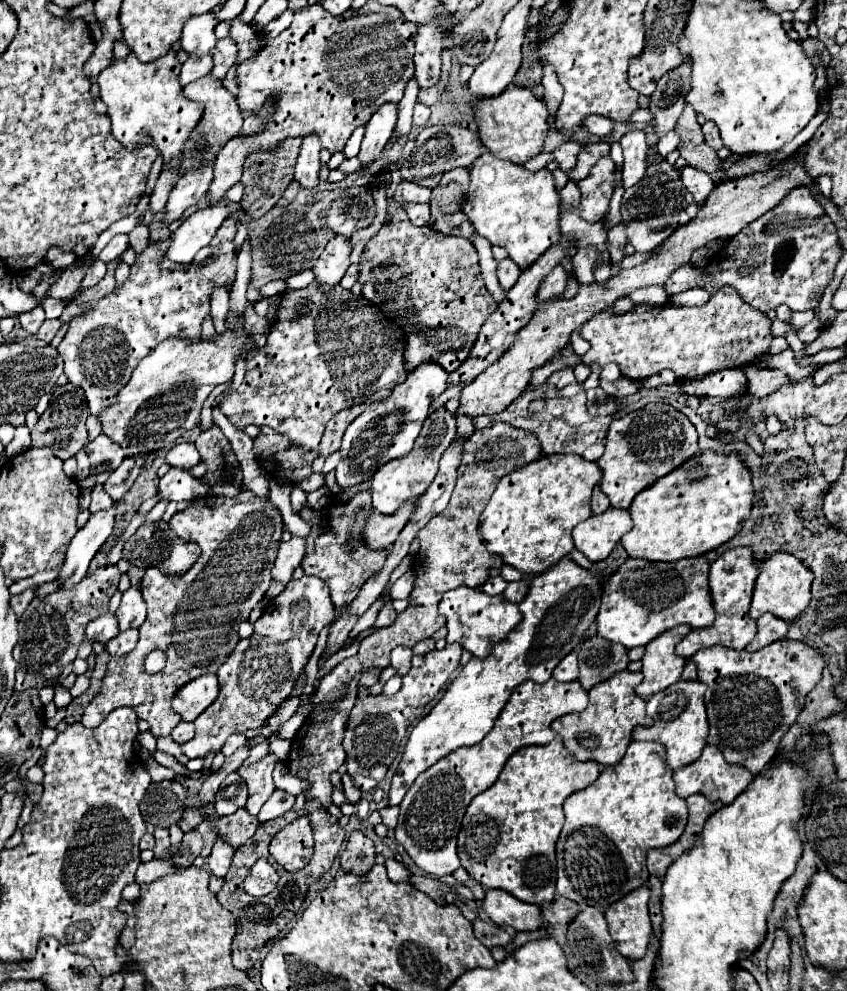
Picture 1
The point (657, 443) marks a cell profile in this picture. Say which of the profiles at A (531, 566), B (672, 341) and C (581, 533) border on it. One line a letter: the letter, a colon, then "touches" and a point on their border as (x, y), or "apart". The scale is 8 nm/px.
A: touches (601, 472)
B: apart
C: touches (619, 507)

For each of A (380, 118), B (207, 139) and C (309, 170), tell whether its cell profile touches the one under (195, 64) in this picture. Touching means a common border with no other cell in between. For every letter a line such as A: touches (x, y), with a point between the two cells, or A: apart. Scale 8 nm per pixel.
A: apart
B: touches (197, 79)
C: apart

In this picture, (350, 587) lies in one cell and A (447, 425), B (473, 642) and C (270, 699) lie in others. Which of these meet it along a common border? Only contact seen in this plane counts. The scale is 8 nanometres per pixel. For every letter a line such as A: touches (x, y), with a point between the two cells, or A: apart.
A: touches (371, 500)
B: apart
C: touches (328, 587)

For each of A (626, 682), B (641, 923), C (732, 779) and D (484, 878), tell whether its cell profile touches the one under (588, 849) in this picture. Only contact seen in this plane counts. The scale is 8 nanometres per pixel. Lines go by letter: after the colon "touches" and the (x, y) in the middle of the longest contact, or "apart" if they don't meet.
A: touches (621, 759)
B: touches (625, 895)
C: touches (675, 787)
D: touches (563, 825)

